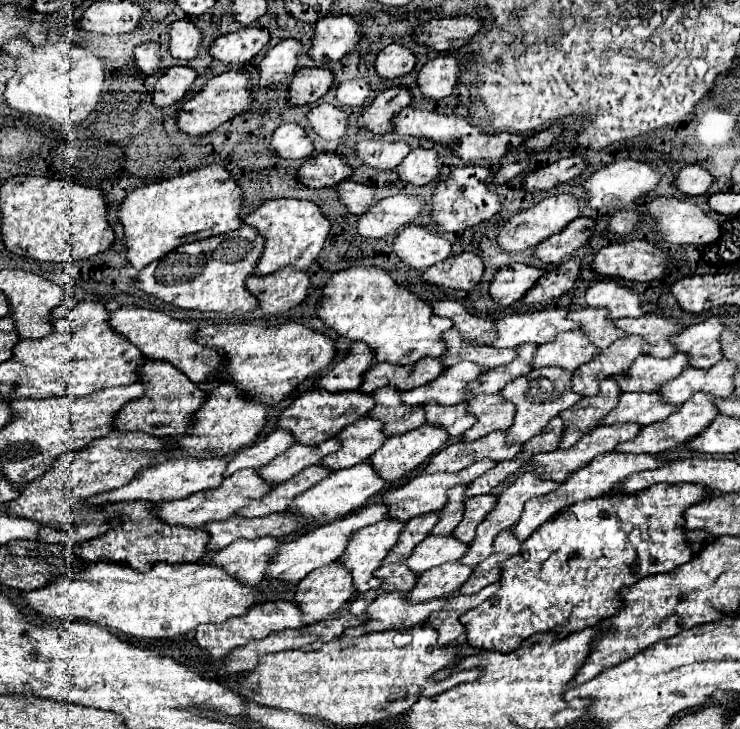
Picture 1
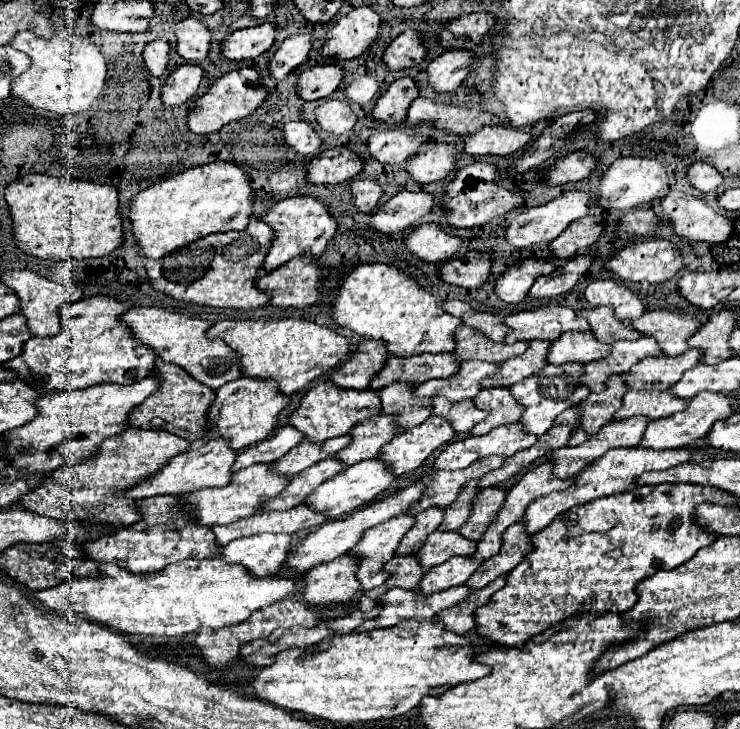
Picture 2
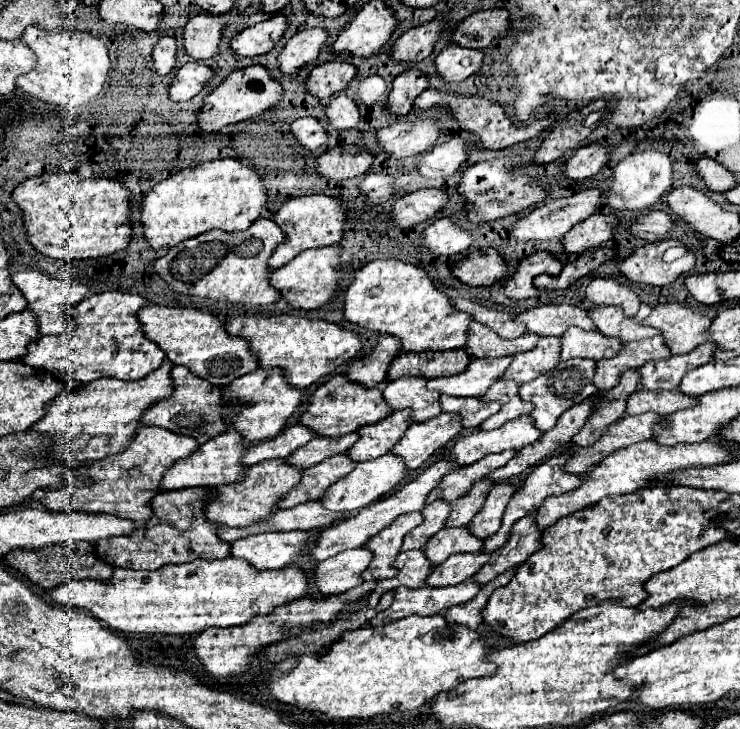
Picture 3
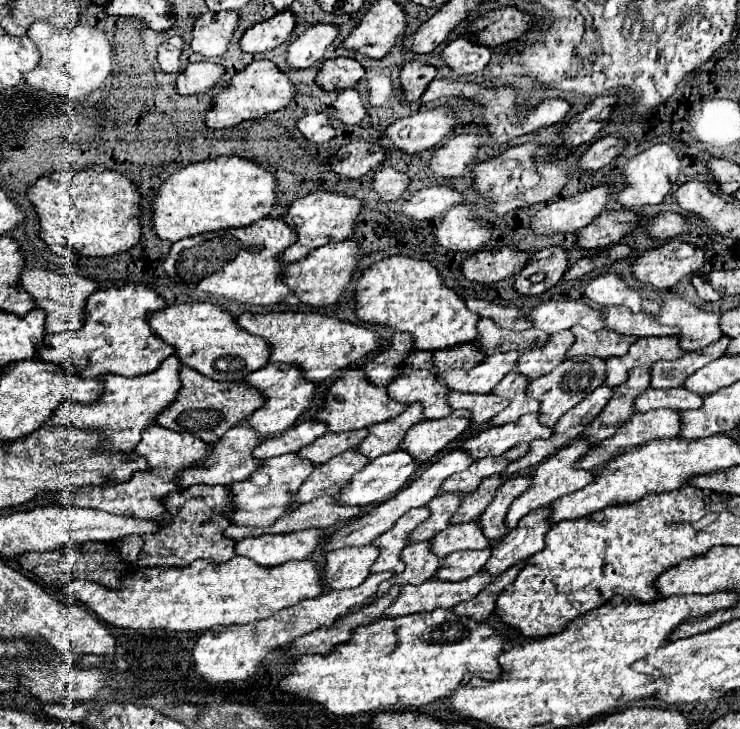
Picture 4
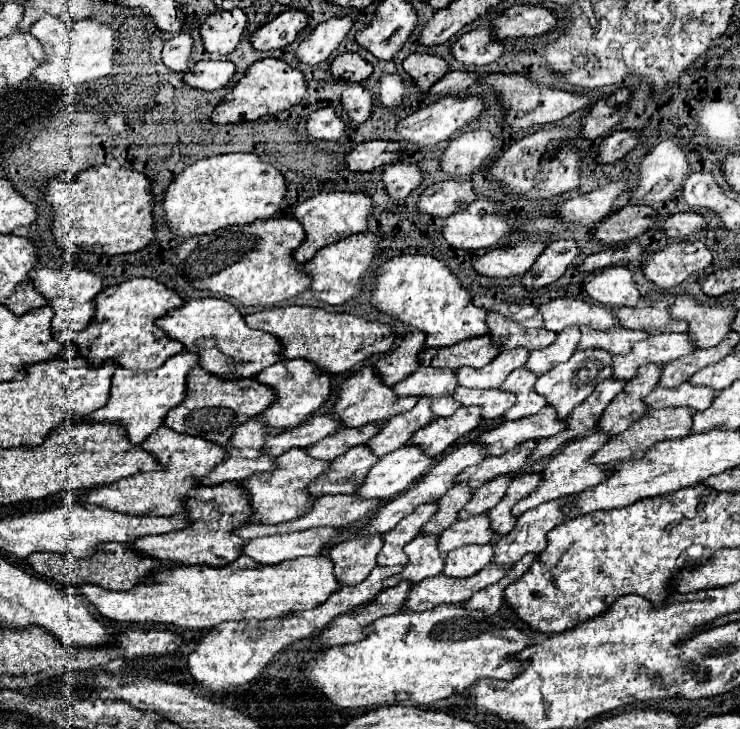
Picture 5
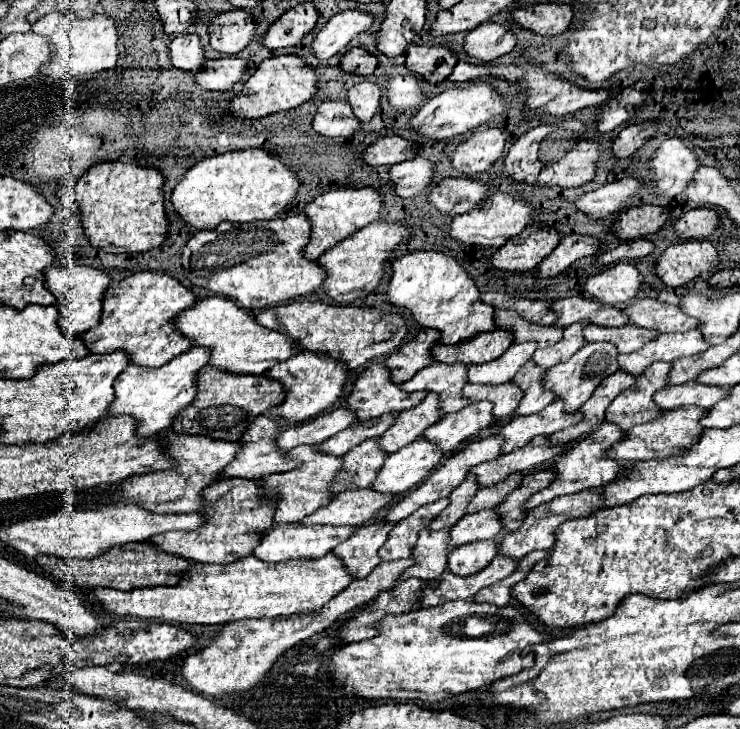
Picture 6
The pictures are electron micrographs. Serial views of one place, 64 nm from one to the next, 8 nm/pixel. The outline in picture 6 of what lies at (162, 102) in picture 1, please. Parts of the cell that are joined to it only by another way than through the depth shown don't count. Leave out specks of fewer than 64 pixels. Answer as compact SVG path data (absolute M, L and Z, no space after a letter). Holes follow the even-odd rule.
M226 56L218 60L206 60L204 68L196 72L196 82L206 90L226 92L248 72L248 62L238 56Z

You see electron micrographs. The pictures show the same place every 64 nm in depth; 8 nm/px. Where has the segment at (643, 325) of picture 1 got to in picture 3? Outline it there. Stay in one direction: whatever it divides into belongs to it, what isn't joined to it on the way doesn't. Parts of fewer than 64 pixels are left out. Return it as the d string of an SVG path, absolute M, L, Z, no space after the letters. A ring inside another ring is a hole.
M680 302L658 304L652 314L642 322L652 324L664 332L664 340L674 354L692 352L696 346L710 342L712 318L694 312Z

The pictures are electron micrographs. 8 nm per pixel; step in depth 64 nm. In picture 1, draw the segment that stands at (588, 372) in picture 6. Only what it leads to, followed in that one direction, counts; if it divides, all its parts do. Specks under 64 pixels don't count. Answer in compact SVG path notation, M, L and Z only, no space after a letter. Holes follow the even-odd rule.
M546 366L546 368L536 368L526 376L520 376L520 380L514 380L504 388L502 396L516 404L514 424L508 428L510 442L526 442L532 436L540 434L554 416L558 416L562 410L570 408L582 398L580 394L572 392L572 378L574 378L574 370Z

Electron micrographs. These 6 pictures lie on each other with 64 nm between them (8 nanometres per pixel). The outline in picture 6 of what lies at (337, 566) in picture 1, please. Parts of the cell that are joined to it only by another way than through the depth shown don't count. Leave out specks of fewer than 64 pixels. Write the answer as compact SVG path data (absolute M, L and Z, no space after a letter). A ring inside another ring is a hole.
M382 520L366 524L346 542L338 544L334 552L346 562L352 574L356 574L358 578L366 578L380 564L378 550L388 538L388 532L392 528L394 528L392 522L382 522Z

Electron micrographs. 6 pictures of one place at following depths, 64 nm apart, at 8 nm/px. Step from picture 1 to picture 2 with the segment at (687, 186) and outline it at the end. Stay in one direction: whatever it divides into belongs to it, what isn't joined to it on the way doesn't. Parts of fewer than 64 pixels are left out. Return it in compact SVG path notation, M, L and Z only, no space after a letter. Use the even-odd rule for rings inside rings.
M694 162L688 168L688 180L700 192L716 192L718 186L722 186L724 176L714 166L710 166L708 162Z

